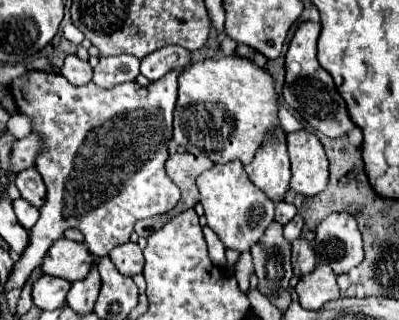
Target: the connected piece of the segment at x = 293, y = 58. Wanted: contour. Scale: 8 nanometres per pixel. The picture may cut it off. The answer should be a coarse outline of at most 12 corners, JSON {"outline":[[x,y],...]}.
{"outline":[[302,21],[286,53],[284,99],[316,131],[356,125],[316,59],[318,21]]}

